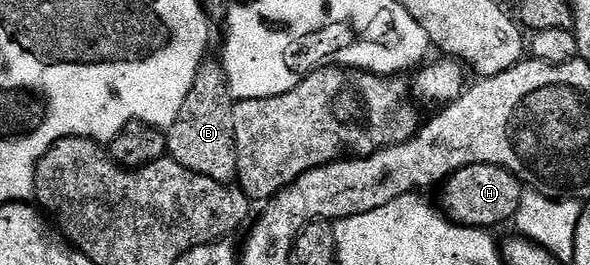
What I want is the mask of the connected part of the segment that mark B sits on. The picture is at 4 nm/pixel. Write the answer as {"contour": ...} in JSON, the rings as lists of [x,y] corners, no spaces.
{"contour":[[[220,61],[202,62],[195,76],[195,84],[191,84],[191,92],[187,92],[187,100],[183,100],[183,108],[179,116],[167,130],[167,154],[174,162],[183,164],[185,168],[207,176],[211,180],[232,183],[237,176],[237,149],[235,148],[235,124],[233,108],[235,99],[229,90],[229,81],[225,75],[225,67]]]}

